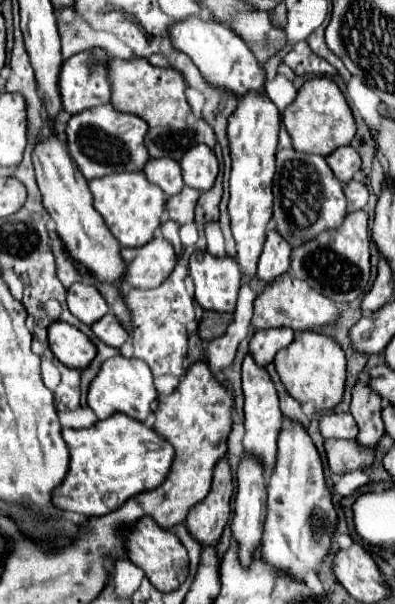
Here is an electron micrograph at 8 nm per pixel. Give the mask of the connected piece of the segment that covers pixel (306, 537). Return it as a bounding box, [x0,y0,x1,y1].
[260,421,336,579]

